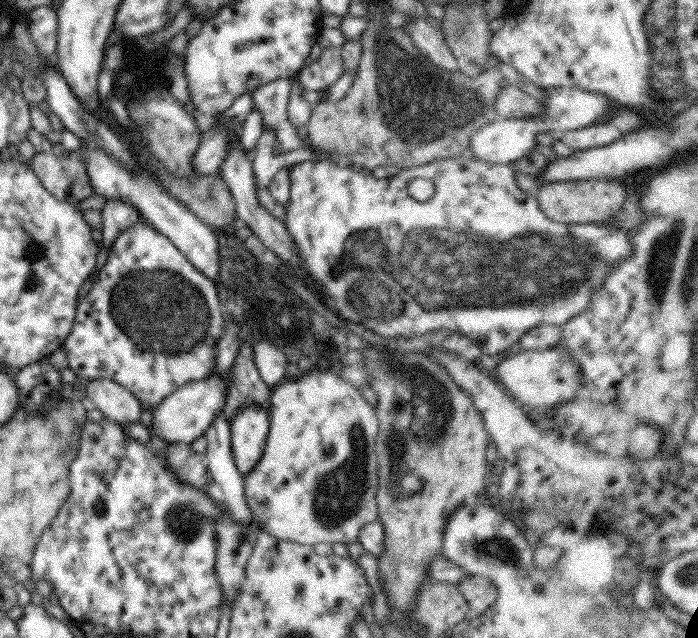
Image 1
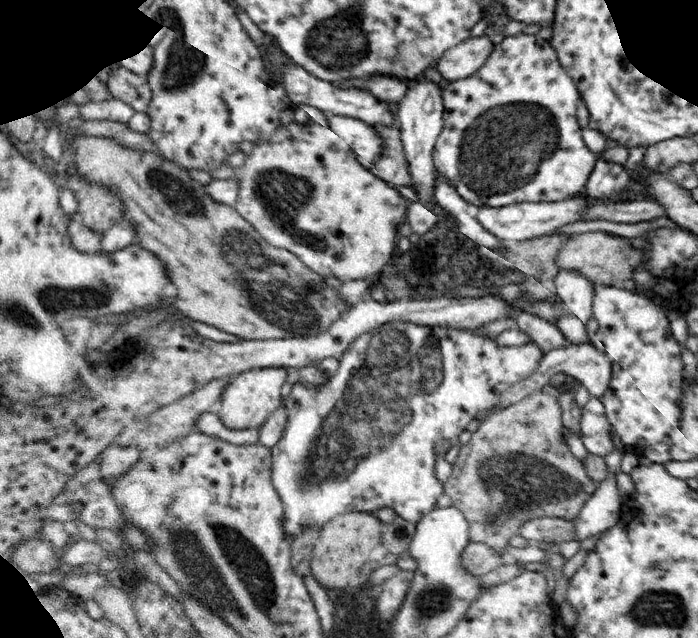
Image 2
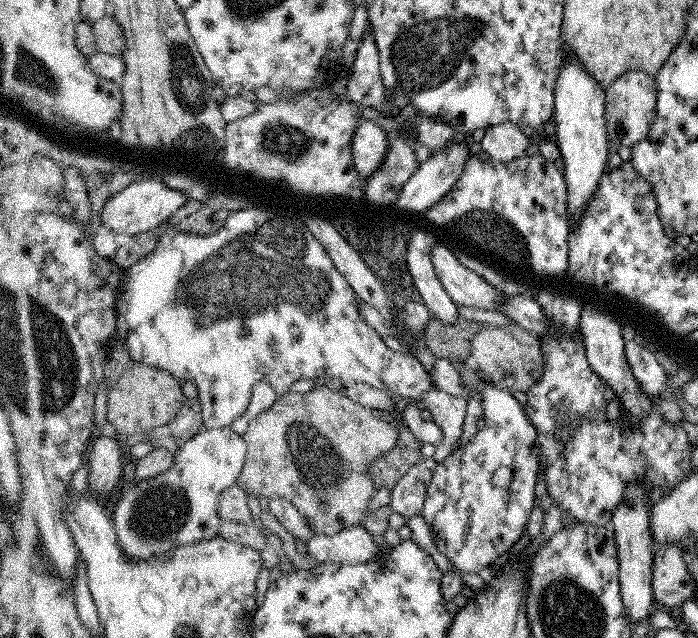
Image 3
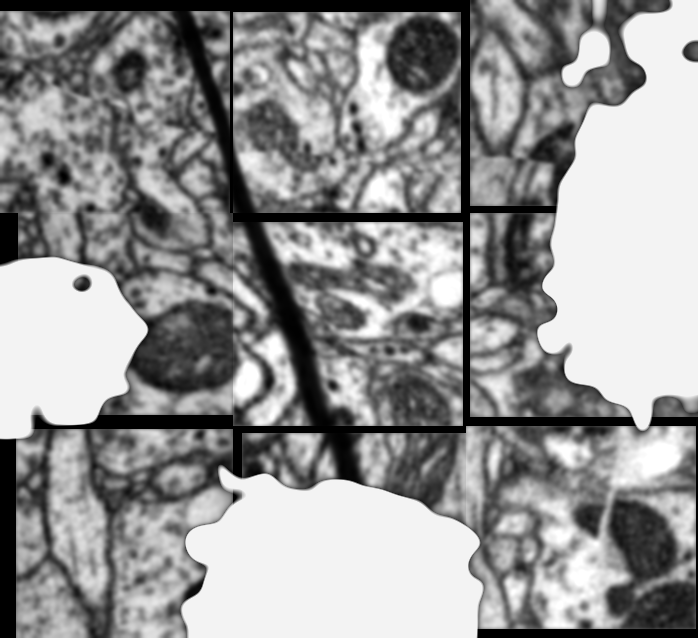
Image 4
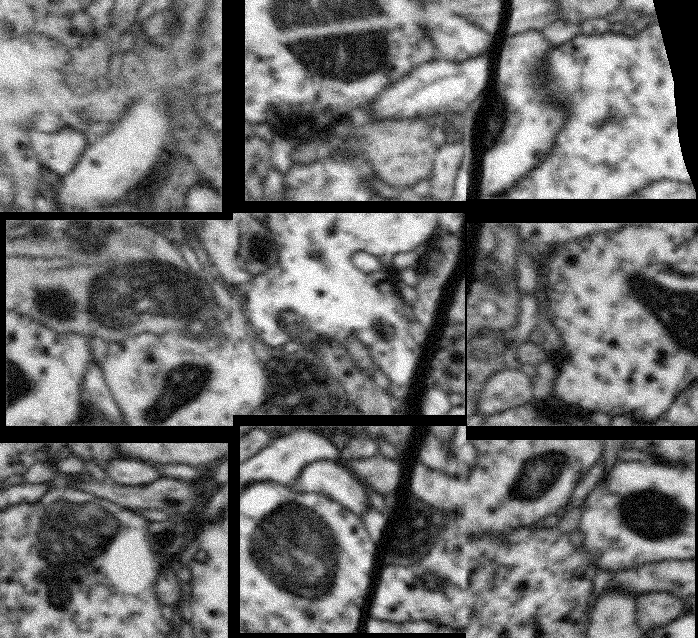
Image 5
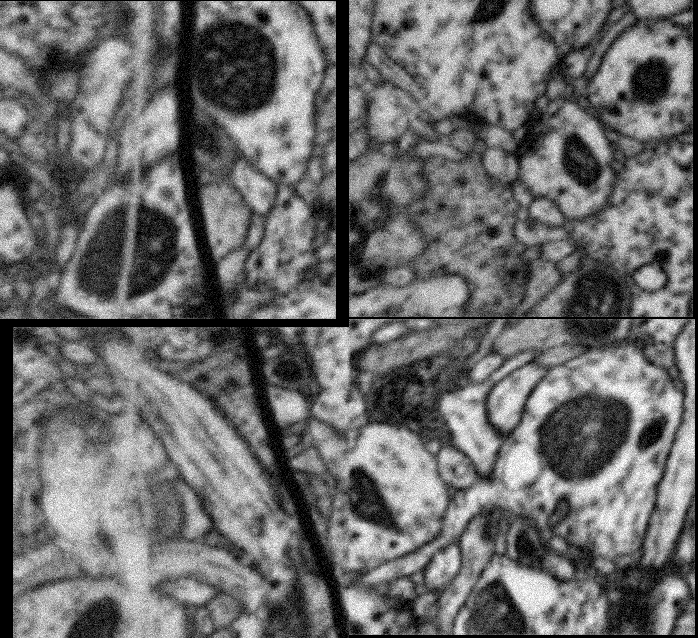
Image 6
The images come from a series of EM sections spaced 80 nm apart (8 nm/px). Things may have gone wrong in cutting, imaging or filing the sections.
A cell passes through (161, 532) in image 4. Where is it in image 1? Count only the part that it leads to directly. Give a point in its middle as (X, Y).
(150, 566)

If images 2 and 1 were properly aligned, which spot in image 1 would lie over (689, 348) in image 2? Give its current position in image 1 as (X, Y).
(194, 11)

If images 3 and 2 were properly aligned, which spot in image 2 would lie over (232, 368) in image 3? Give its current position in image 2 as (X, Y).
(406, 470)

